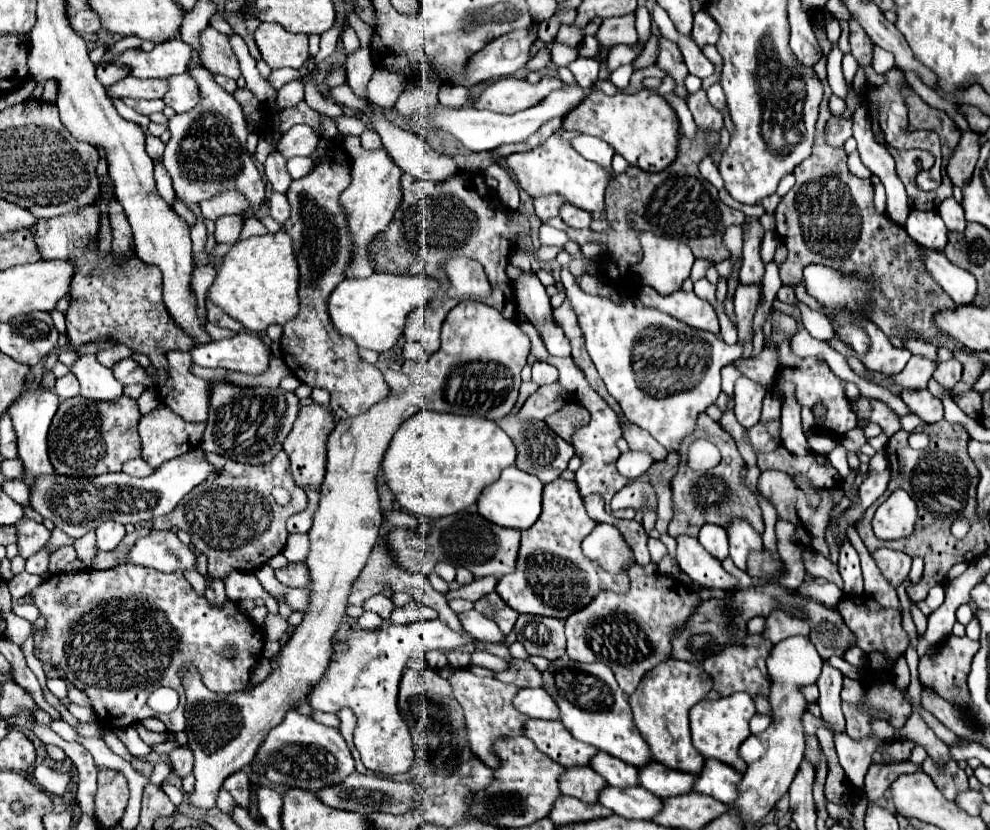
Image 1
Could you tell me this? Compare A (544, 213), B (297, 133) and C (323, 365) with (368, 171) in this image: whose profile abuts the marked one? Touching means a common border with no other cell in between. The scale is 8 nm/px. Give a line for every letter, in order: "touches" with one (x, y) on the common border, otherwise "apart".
A: apart
B: apart
C: touches (342, 207)

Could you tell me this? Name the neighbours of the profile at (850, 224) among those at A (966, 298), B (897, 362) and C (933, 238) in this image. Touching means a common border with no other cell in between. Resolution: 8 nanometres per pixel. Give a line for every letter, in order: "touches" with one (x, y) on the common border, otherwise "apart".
A: touches (936, 280)
B: touches (877, 326)
C: touches (913, 239)

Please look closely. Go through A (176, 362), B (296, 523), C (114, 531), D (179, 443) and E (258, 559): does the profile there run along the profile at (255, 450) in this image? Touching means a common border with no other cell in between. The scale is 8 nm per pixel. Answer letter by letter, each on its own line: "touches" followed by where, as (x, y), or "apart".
A: touches (208, 401)
B: apart
C: apart
D: touches (202, 434)
E: touches (243, 462)

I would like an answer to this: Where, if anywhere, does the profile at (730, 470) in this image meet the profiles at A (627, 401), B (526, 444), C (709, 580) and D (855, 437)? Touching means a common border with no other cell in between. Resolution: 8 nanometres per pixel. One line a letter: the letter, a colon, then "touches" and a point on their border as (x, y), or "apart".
A: touches (693, 432)
B: apart
C: touches (687, 534)
D: apart

